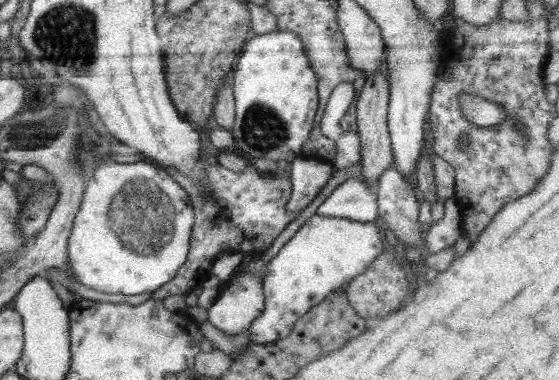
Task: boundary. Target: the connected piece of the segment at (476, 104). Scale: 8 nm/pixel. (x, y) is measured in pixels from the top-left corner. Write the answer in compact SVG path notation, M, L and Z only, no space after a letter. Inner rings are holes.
M460 93L458 102L460 102L459 112L466 121L474 126L492 128L492 125L498 125L505 120L504 108L478 95Z

